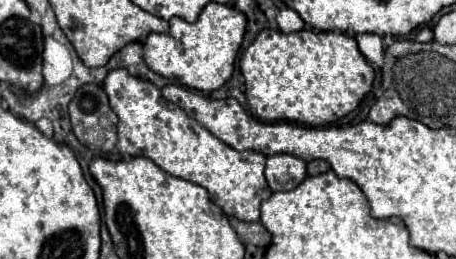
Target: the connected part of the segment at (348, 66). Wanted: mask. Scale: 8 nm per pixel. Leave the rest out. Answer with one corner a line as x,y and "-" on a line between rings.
264,29
254,43
240,57
240,71
244,75
246,99
251,115
261,121
290,119
310,127
336,123
340,117
354,111
366,93
372,89
374,71
358,51
354,37
336,31
302,29
296,33
280,33

